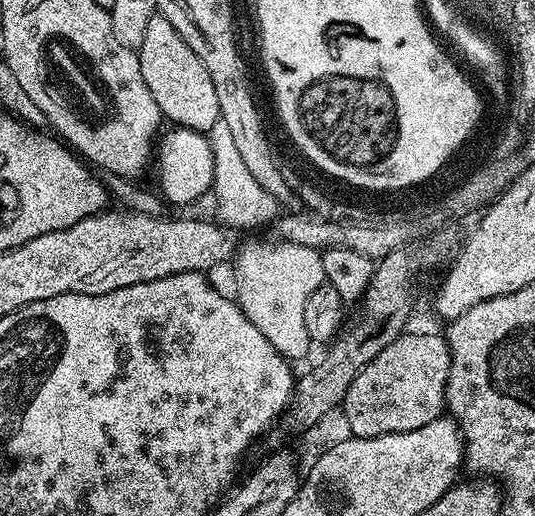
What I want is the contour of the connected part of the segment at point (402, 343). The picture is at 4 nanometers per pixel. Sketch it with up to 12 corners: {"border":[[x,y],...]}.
{"border":[[401,333],[350,383],[354,437],[445,412],[448,338]]}

